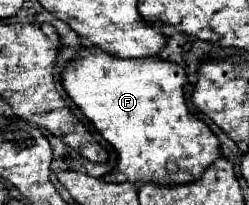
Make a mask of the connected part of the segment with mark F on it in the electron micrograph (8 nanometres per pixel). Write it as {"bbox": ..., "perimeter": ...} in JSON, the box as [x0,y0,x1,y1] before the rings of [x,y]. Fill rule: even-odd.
{"bbox":[61,48,221,184],"perimeter":[[[85,48],[83,52],[79,52],[77,56],[71,58],[71,62],[61,70],[61,82],[63,82],[63,88],[65,92],[69,94],[69,98],[81,108],[81,112],[95,124],[95,128],[99,130],[99,134],[117,150],[117,166],[107,174],[107,180],[109,182],[131,182],[131,184],[143,184],[143,182],[157,182],[157,184],[185,184],[185,182],[191,182],[195,178],[199,178],[203,174],[203,170],[213,164],[213,160],[217,160],[221,156],[221,148],[219,148],[219,140],[217,136],[209,130],[209,126],[205,122],[201,122],[197,116],[193,116],[187,106],[185,106],[185,90],[183,86],[187,84],[187,74],[181,66],[173,64],[173,62],[167,62],[167,60],[161,60],[157,56],[153,58],[117,58],[117,56],[111,56],[107,54],[105,50],[101,48]]]}

